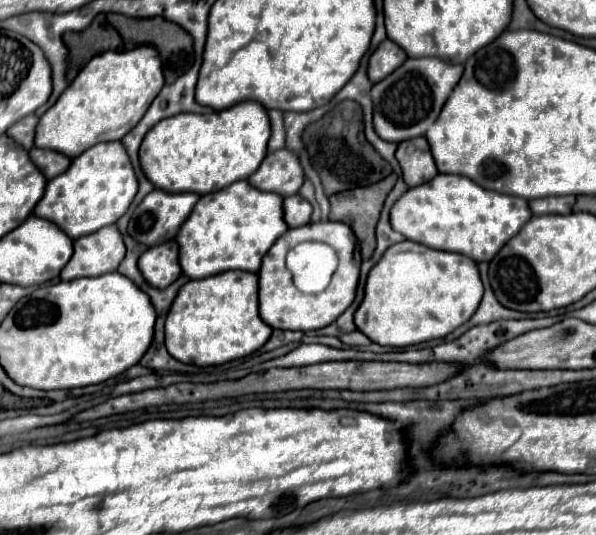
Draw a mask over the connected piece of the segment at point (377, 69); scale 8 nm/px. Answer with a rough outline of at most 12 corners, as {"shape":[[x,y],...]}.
{"shape":[[385,39],[369,59],[369,79],[379,83],[401,67],[407,53]]}

